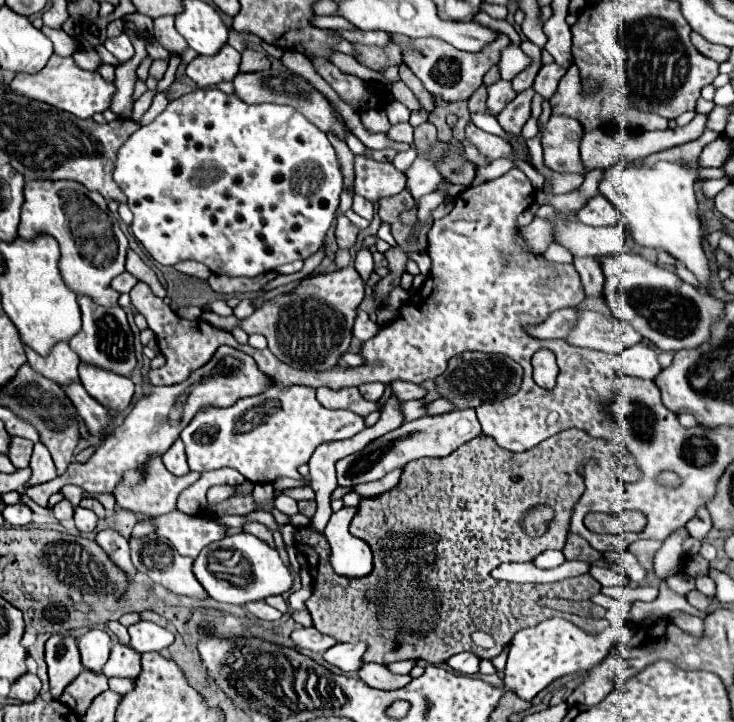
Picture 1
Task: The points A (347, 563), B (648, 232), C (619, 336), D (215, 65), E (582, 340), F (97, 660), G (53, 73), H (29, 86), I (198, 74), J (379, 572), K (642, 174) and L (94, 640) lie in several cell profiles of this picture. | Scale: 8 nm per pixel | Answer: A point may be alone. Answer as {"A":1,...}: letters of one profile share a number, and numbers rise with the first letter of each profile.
{"A":1,"B":2,"C":3,"D":4,"E":3,"F":5,"G":6,"H":6,"I":4,"J":7,"K":2,"L":5}

